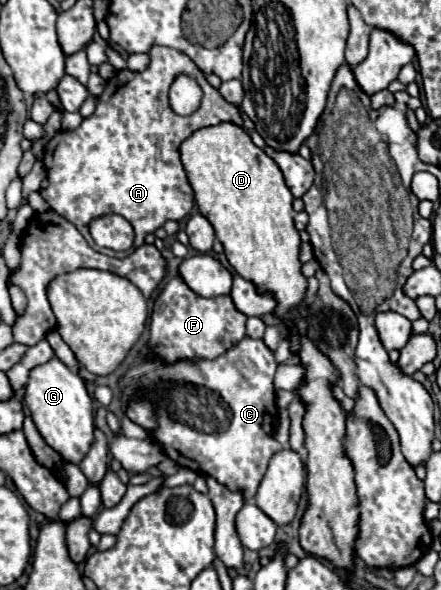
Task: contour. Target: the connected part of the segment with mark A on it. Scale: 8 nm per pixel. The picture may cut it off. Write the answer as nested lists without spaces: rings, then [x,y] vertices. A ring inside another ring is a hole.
[[[153,47],[149,51],[149,57],[151,57],[151,63],[149,63],[147,71],[135,73],[135,71],[125,69],[125,71],[119,71],[113,79],[109,79],[105,91],[97,99],[97,107],[95,107],[93,115],[83,119],[83,123],[77,129],[73,129],[73,131],[57,131],[51,137],[51,141],[47,143],[45,155],[43,155],[43,165],[45,165],[45,171],[47,171],[49,185],[45,189],[39,189],[41,197],[51,205],[53,211],[57,211],[67,221],[75,223],[79,233],[87,239],[87,243],[95,251],[101,251],[101,249],[95,245],[95,241],[91,239],[91,233],[89,233],[89,221],[93,217],[117,213],[117,215],[125,217],[133,225],[133,229],[135,229],[135,243],[133,243],[133,247],[129,251],[121,251],[121,253],[109,251],[107,255],[111,255],[111,257],[127,257],[133,249],[137,249],[143,243],[147,233],[153,233],[155,229],[163,227],[163,223],[169,221],[169,219],[181,221],[193,209],[193,201],[195,201],[193,199],[193,189],[189,185],[187,173],[185,173],[185,169],[181,165],[181,159],[179,159],[179,145],[193,131],[209,127],[209,125],[219,125],[219,123],[225,123],[225,121],[243,127],[243,119],[241,119],[239,107],[227,103],[219,95],[219,91],[213,89],[207,83],[205,75],[199,71],[199,67],[185,53],[169,49],[169,47]],[[179,73],[193,75],[203,85],[203,93],[205,93],[205,97],[201,101],[201,107],[189,117],[181,117],[181,115],[173,113],[171,107],[169,107],[169,99],[167,99],[169,83]],[[159,115],[163,117],[161,119],[163,123],[161,123],[159,159],[157,159],[157,125],[159,125]]]

